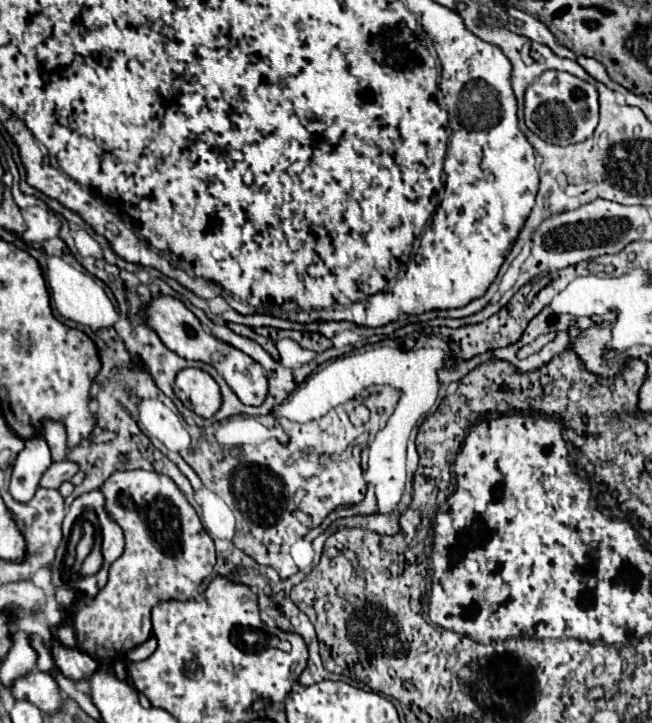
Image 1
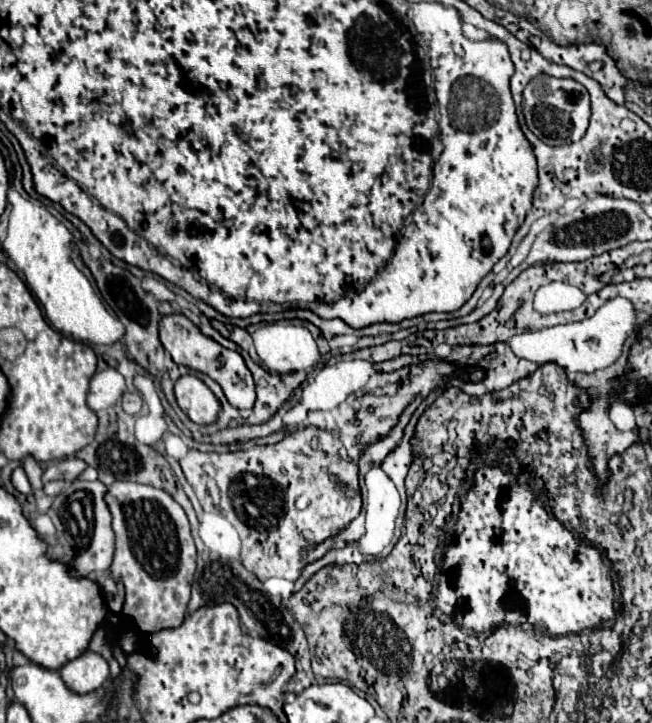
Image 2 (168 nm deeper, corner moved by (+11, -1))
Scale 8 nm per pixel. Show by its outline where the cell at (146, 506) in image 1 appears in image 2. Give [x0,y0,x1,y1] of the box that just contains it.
[105,481,197,633]

